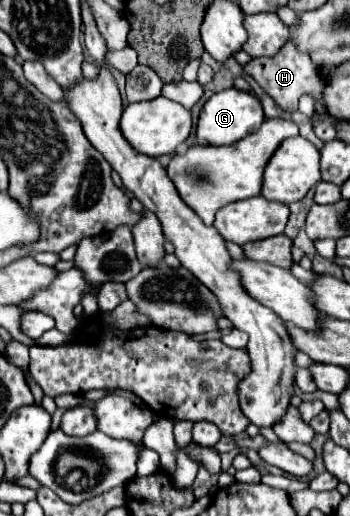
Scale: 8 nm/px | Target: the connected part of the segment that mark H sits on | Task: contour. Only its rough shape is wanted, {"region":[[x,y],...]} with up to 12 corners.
{"region":[[286,43],[244,69],[284,111],[312,95],[328,115],[322,71]]}

